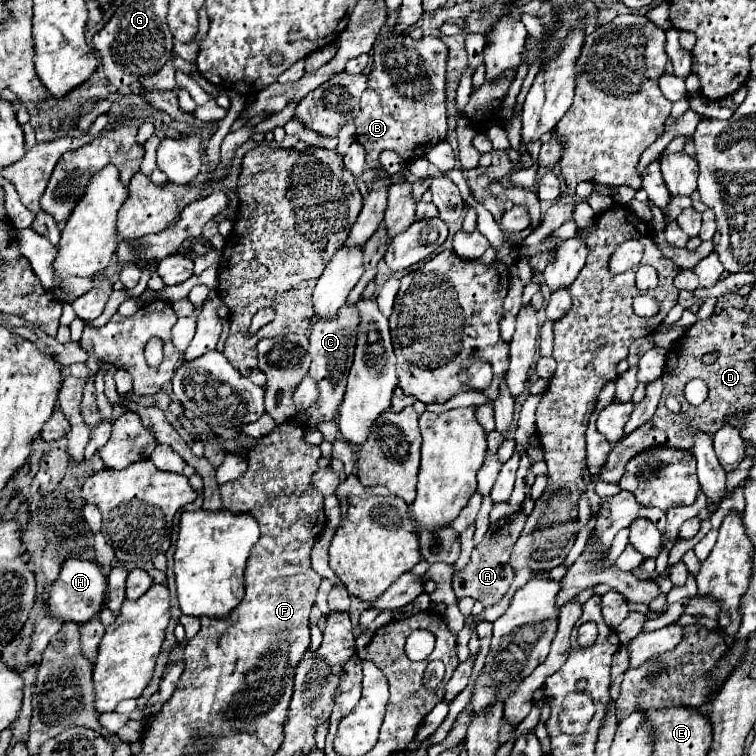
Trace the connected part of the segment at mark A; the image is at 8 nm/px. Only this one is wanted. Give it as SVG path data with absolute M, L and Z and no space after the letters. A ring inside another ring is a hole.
M512 513L508 517L502 517L498 521L494 521L490 527L488 527L488 533L484 535L482 543L478 547L474 547L472 551L472 557L470 557L470 563L452 577L452 589L456 593L457 598L462 598L464 595L472 597L472 599L478 599L484 603L484 607L488 605L494 605L502 599L502 595L508 591L512 579L514 579L514 573L508 565L508 559L510 559L510 553L512 553L512 547L524 527L524 521L526 517L522 513Z

